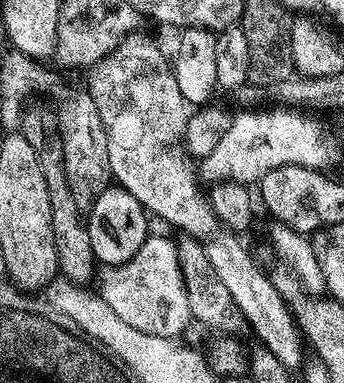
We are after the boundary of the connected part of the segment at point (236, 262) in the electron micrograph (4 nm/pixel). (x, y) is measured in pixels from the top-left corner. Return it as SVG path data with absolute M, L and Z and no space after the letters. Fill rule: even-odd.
M128 34L126 37L122 39L118 45L110 51L108 55L104 58L100 58L95 62L94 65L89 69L88 75L90 75L90 85L88 85L88 91L92 99L96 102L96 110L100 110L100 118L104 122L104 130L108 134L108 166L110 167L110 175L116 181L117 187L123 188L124 190L128 190L128 194L132 194L132 198L136 198L142 203L143 208L146 209L147 213L151 217L159 216L162 220L167 220L168 223L171 224L174 228L179 228L180 233L185 234L187 237L195 239L196 242L200 244L204 248L204 252L208 254L208 260L210 260L212 264L212 268L214 268L215 273L218 278L224 282L224 285L230 291L231 296L234 298L234 302L238 307L239 312L245 318L245 323L249 325L251 328L254 327L254 332L259 336L260 339L263 340L265 344L265 349L270 351L272 355L275 355L276 358L280 359L287 366L293 366L293 364L301 365L304 360L304 355L302 356L302 346L304 347L304 340L301 336L300 329L298 325L294 321L293 313L287 307L285 301L282 300L282 296L278 292L278 287L274 285L273 279L268 275L265 276L262 273L262 268L257 264L256 261L250 257L250 252L245 248L244 245L241 244L239 237L235 235L235 233L231 232L229 228L226 227L225 224L220 222L220 218L216 218L216 214L212 210L212 206L210 205L209 199L198 190L198 183L196 177L196 168L194 168L190 163L192 163L191 157L187 155L184 151L183 145L179 143L186 135L186 127L188 126L188 118L190 117L190 113L192 111L192 105L186 101L184 98L184 94L180 94L180 86L176 86L176 74L174 73L174 69L172 67L171 61L168 59L168 56L165 56L164 53L158 49L158 44L153 40L150 36L138 36L139 34Z

